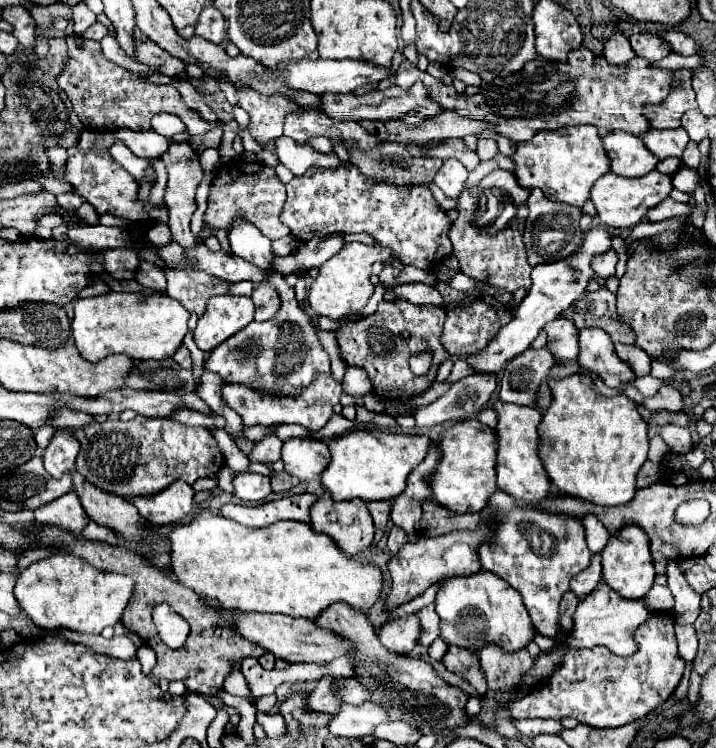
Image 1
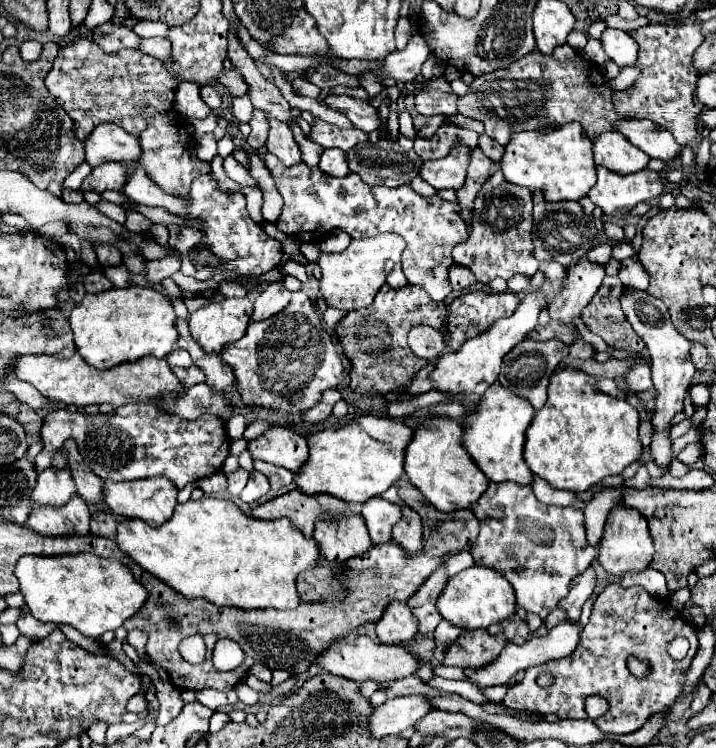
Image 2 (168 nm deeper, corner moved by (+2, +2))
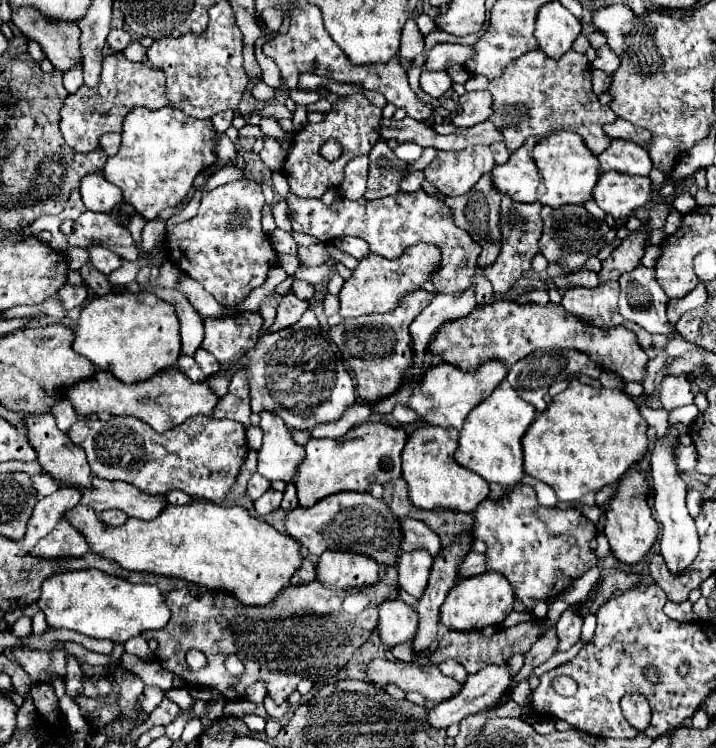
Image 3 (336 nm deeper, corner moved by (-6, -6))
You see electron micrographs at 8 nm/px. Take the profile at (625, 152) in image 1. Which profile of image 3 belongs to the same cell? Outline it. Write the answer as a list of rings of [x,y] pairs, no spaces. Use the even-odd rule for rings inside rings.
[[[612,139],[612,145],[598,155],[598,161],[602,171],[620,171],[628,175],[648,175],[652,171],[648,151],[624,139]]]

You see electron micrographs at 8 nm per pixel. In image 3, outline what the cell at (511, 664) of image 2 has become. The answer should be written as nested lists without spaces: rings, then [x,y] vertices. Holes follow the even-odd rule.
[[[488,665],[474,675],[468,675],[468,679],[464,681],[464,687],[460,689],[460,695],[454,695],[454,699],[446,699],[444,703],[430,707],[426,721],[430,723],[432,729],[448,729],[452,723],[460,723],[462,719],[466,719],[470,715],[488,711],[490,707],[498,705],[502,701],[502,697],[508,693],[508,689],[512,687],[512,679],[514,679],[514,675],[508,671],[508,665]]]

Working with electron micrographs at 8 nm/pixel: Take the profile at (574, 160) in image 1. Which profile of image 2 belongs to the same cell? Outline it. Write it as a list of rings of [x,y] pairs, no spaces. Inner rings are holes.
[[[580,123],[512,135],[500,159],[500,169],[508,183],[528,187],[530,191],[542,191],[548,201],[580,201],[596,183],[592,141],[584,137]]]

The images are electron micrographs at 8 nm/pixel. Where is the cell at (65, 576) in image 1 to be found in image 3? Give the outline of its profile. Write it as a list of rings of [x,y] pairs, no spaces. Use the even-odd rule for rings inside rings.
[[[100,569],[64,571],[44,579],[38,607],[44,611],[46,621],[52,629],[72,629],[94,639],[110,639],[114,643],[126,643],[130,637],[136,637],[146,629],[162,629],[170,619],[170,609],[156,585],[134,585]]]

